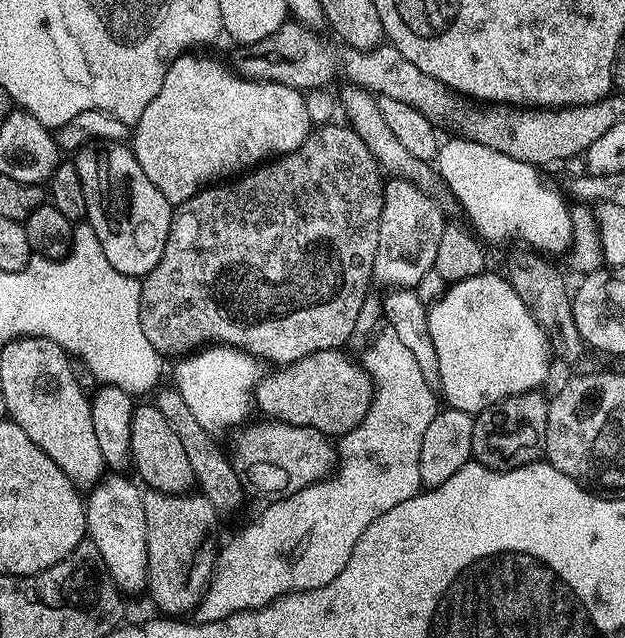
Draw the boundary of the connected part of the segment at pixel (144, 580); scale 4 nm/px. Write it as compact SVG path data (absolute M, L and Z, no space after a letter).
M124 475L105 476L86 497L88 537L94 547L98 547L98 555L102 555L102 563L106 563L112 582L124 595L143 594L148 587L144 499L141 486L135 480L128 479Z

